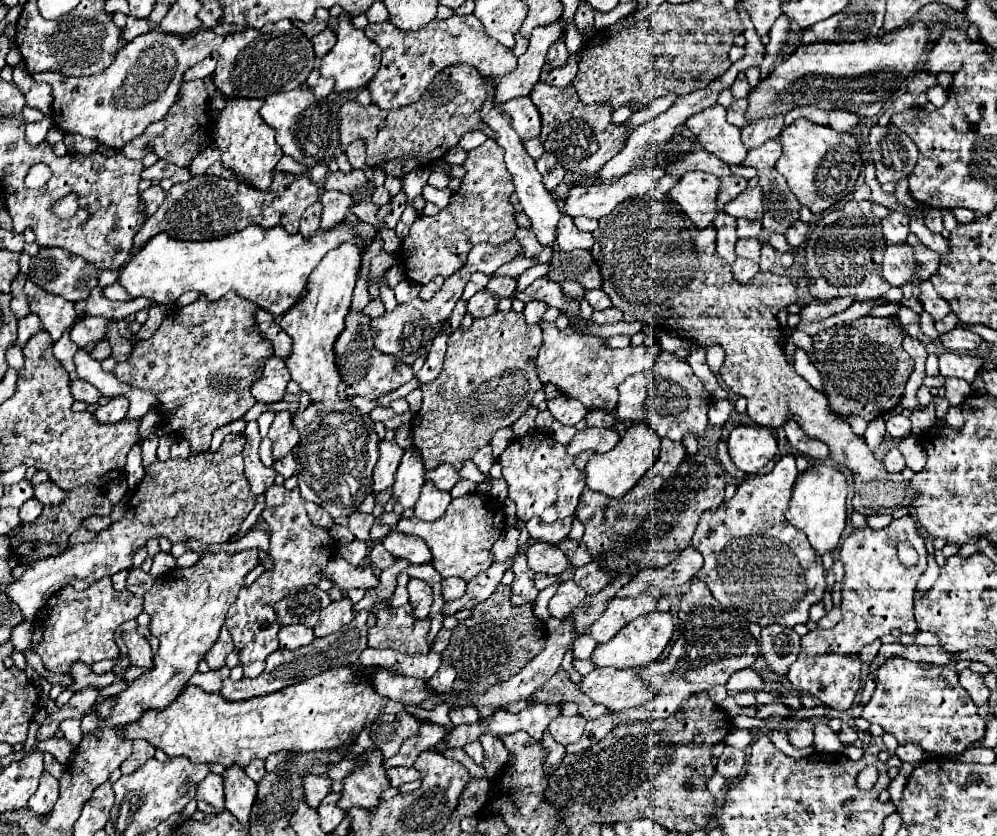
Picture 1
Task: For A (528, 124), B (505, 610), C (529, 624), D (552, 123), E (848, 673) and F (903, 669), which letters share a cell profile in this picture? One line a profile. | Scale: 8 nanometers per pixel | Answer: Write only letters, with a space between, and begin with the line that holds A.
A
B C
D
E
F

